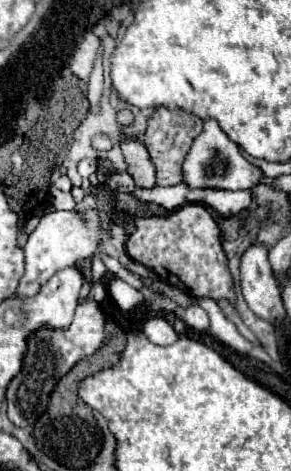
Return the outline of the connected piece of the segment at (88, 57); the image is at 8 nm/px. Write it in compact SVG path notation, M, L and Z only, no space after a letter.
M86 33L84 39L80 41L80 45L76 47L76 51L74 51L72 59L70 59L70 71L78 79L88 81L92 65L94 65L94 57L98 53L98 47L100 47L100 39L94 33Z

